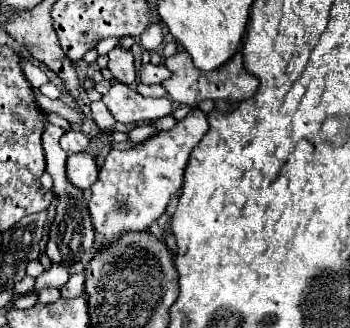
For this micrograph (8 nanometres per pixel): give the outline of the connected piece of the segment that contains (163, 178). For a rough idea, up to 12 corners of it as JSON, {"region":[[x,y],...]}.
{"region":[[208,129],[170,131],[112,149],[90,187],[96,253],[150,231]]}

